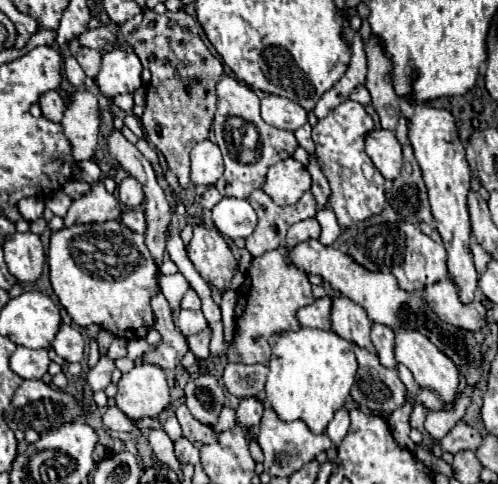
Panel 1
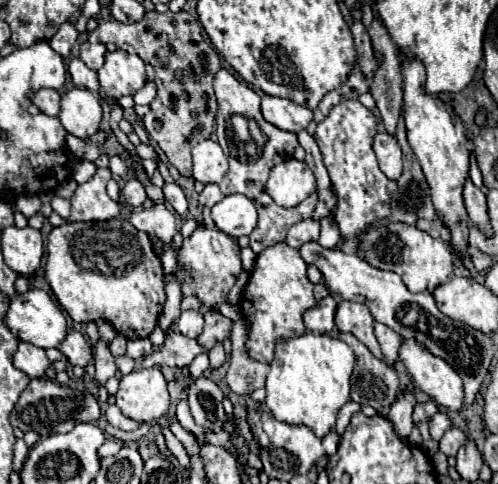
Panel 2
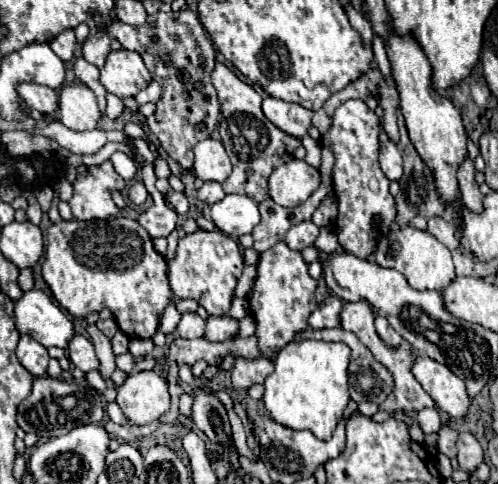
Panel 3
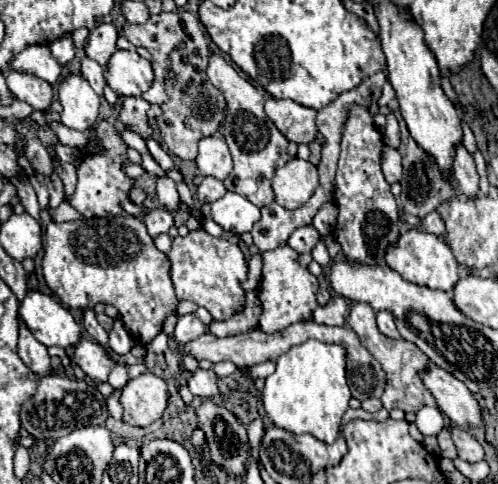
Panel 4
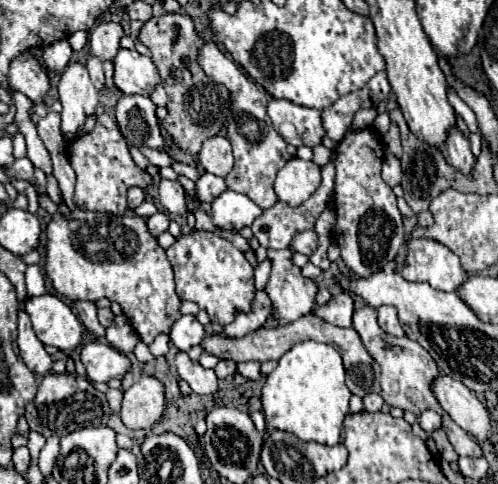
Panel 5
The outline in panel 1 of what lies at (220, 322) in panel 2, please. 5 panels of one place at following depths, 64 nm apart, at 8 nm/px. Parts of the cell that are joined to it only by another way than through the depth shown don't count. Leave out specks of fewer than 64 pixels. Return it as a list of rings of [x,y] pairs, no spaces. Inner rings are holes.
[[[204,328],[200,334],[196,336],[188,336],[188,344],[194,352],[194,356],[198,356],[200,360],[206,360],[208,358],[208,344],[210,344],[210,338],[212,338],[212,328]]]

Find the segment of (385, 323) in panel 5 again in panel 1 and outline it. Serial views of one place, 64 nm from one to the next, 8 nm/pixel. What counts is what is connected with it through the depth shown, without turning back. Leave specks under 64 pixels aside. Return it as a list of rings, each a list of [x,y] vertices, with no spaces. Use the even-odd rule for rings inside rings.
[[[374,324],[372,326],[372,342],[378,350],[380,364],[386,368],[396,368],[396,358],[394,358],[394,330],[384,326],[384,324]]]

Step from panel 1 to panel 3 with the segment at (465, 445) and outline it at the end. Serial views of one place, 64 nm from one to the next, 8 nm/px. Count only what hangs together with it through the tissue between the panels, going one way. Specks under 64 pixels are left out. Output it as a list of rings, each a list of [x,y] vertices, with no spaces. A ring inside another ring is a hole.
[[[442,426],[440,432],[438,432],[438,436],[440,436],[440,440],[438,440],[438,452],[446,454],[448,458],[454,458],[454,454],[456,454],[456,436],[458,436],[458,432],[452,430],[450,426]]]

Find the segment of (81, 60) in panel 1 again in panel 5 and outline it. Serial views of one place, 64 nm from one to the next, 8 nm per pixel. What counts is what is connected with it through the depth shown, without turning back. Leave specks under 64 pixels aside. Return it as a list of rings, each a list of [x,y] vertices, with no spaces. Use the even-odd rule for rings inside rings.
[[[100,22],[90,32],[90,52],[100,60],[112,60],[120,50],[120,38],[124,30],[118,22]]]

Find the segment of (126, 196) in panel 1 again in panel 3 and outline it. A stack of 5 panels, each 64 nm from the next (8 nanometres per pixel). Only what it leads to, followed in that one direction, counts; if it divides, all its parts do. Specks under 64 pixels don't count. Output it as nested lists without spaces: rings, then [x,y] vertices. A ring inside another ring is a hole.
[[[134,182],[134,184],[130,184],[130,188],[128,188],[128,198],[130,198],[132,204],[140,206],[140,204],[148,198],[148,192],[146,192],[144,184],[142,184],[142,182]]]

